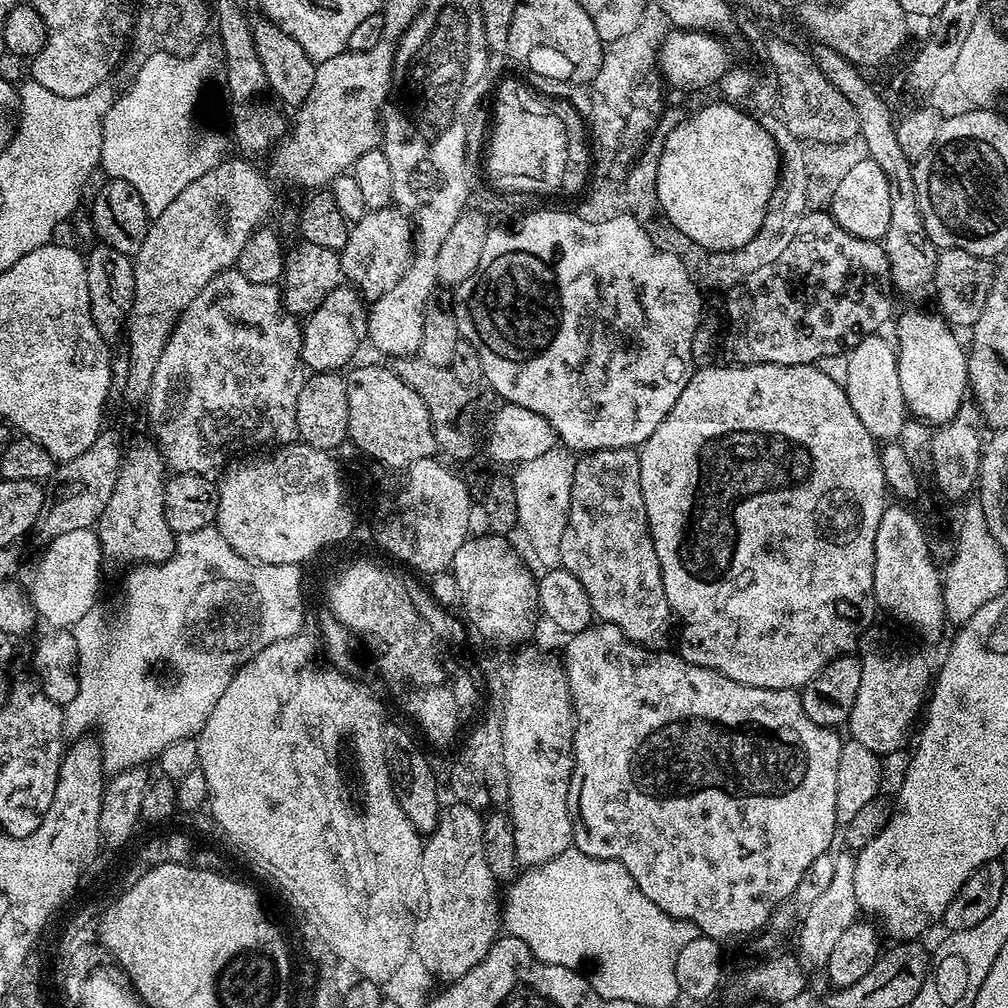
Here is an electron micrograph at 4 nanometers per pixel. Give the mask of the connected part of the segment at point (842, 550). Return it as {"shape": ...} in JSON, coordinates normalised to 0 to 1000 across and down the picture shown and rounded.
{"shape":[[[736,361],[721,363],[722,365],[712,364],[690,365],[688,368],[686,375],[681,379],[681,387],[677,387],[677,391],[673,391],[673,399],[669,399],[665,411],[661,411],[661,415],[655,420],[653,427],[649,427],[649,431],[645,431],[645,435],[641,435],[641,438],[634,441],[633,444],[637,494],[641,498],[641,510],[643,511],[643,521],[647,527],[649,546],[653,550],[661,593],[677,620],[677,626],[673,631],[673,647],[681,657],[691,659],[697,663],[706,663],[709,667],[715,667],[720,673],[724,673],[728,677],[736,677],[740,681],[794,685],[799,679],[804,678],[827,652],[844,648],[852,640],[853,632],[866,622],[868,615],[865,614],[868,613],[869,607],[871,608],[869,590],[867,589],[867,534],[871,530],[871,518],[875,518],[875,510],[879,503],[879,497],[877,497],[879,481],[873,457],[873,444],[871,438],[859,427],[859,423],[855,423],[855,415],[851,415],[851,411],[847,411],[847,403],[843,403],[843,395],[837,389],[836,380],[824,378],[809,363],[804,361]]]}

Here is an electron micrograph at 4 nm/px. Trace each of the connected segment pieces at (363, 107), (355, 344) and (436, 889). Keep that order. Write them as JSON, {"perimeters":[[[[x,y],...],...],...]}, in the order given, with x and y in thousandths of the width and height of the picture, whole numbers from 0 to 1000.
{"perimeters":[[[[382,38],[371,46],[371,50],[358,52],[339,51],[331,58],[316,61],[312,73],[312,85],[303,100],[298,103],[294,119],[289,124],[284,138],[273,148],[274,171],[283,175],[290,183],[307,188],[317,188],[328,184],[333,175],[340,175],[348,168],[349,163],[363,149],[371,149],[379,139],[379,112],[387,99],[391,86],[389,82],[389,63],[393,60],[394,45]]],[[[348,284],[331,287],[323,292],[319,304],[313,306],[301,318],[300,328],[302,359],[310,369],[344,366],[350,360],[348,357],[352,355],[353,348],[365,337],[365,306],[361,295]]],[[[449,797],[449,802],[441,801],[433,816],[433,822],[424,830],[419,847],[419,871],[421,872],[420,892],[425,893],[425,902],[421,910],[414,912],[409,926],[411,948],[419,951],[420,957],[429,964],[430,969],[437,968],[440,974],[451,974],[461,968],[470,958],[474,958],[482,946],[493,936],[492,924],[498,921],[498,901],[492,898],[494,875],[488,869],[482,855],[482,843],[478,839],[480,813],[477,807],[466,799]]]]}

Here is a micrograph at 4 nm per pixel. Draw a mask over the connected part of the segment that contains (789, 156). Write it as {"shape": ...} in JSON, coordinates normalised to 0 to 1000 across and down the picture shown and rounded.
{"shape":[[[769,110],[762,111],[759,115],[755,114],[753,120],[756,126],[762,130],[764,137],[770,143],[770,149],[774,153],[774,169],[770,177],[770,188],[764,192],[764,200],[760,204],[760,212],[756,216],[756,224],[740,244],[729,246],[723,250],[705,250],[700,244],[692,244],[681,232],[672,229],[663,229],[661,224],[645,226],[646,233],[653,236],[658,249],[667,250],[681,264],[683,274],[689,278],[695,287],[715,286],[734,286],[738,277],[752,264],[760,264],[784,244],[784,236],[788,236],[790,225],[798,211],[803,209],[804,203],[800,190],[800,169],[802,162],[798,159],[800,152],[799,144],[791,135],[784,133],[780,121]]]}

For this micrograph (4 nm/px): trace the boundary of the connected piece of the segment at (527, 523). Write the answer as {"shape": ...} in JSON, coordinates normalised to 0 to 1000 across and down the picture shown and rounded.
{"shape":[[[550,442],[535,454],[526,454],[526,458],[515,461],[507,469],[508,480],[514,494],[515,527],[520,527],[532,556],[537,564],[553,563],[556,559],[558,526],[562,526],[565,494],[567,493],[567,475],[572,453],[559,442]]]}

